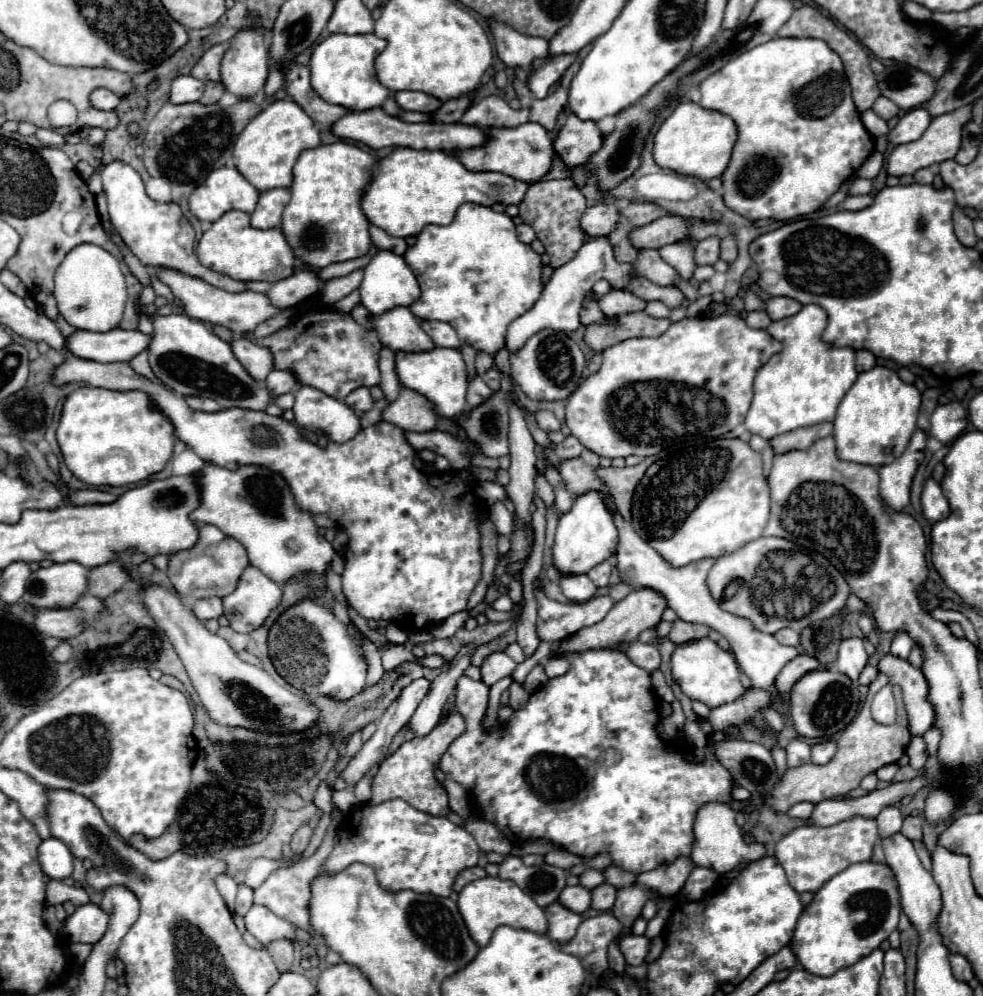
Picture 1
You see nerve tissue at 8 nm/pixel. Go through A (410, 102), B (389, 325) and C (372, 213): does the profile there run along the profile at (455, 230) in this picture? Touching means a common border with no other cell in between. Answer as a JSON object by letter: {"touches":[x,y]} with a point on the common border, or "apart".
{"A":"apart","B":{"touches":[413,314]},"C":{"touches":[454,215]}}

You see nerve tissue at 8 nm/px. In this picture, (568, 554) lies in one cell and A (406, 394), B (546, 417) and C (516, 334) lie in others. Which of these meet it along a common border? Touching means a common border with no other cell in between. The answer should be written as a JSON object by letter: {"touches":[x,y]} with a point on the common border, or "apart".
{"A":"apart","B":"apart","C":"apart"}

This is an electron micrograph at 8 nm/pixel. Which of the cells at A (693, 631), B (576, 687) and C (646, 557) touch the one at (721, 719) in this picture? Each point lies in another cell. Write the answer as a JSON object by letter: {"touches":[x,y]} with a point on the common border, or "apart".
{"A":"apart","B":{"touches":[727,726]},"C":{"touches":[764,690]}}

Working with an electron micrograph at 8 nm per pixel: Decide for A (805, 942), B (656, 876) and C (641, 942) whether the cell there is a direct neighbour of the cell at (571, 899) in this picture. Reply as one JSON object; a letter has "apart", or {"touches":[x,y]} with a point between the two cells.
{"A":"apart","B":"apart","C":"apart"}

